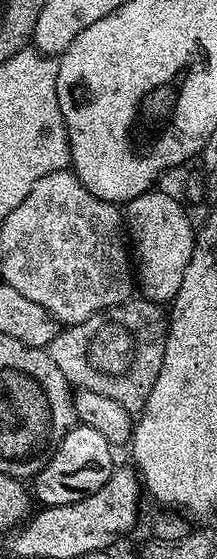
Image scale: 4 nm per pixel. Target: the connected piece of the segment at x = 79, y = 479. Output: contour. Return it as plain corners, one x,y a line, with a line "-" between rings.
79,424
73,426
58,444
46,468
41,470
31,483
31,497
41,507
61,506
98,492
98,488
102,488
102,484
106,484
106,480
110,480
112,475
114,469
112,454
114,447
106,440
106,436
102,436
102,432
94,432
94,428
89,426

